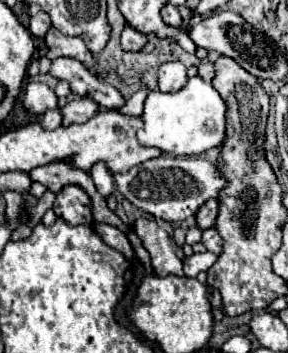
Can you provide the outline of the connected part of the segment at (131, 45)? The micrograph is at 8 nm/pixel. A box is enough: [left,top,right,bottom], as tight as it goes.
[122,29,148,51]

